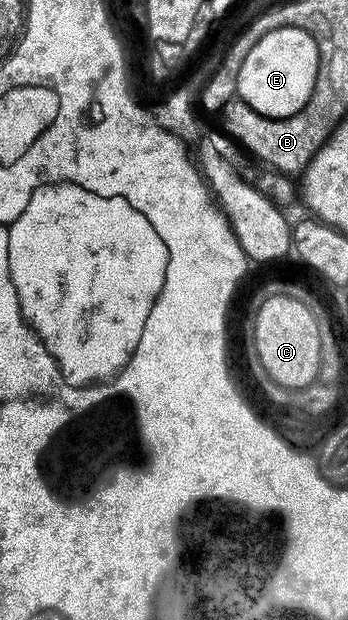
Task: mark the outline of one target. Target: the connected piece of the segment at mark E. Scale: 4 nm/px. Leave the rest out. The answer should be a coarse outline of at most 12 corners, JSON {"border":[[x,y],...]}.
{"border":[[297,26],[250,48],[236,93],[269,116],[296,114],[318,72]]}

